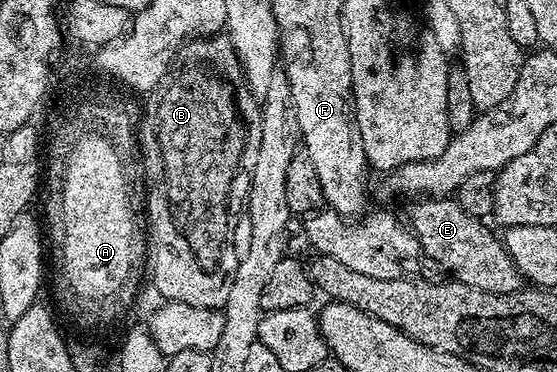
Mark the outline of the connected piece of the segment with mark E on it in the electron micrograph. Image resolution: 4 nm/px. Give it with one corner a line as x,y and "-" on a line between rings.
449,196
417,200
412,206
411,229
430,263
438,267
453,266
454,272
457,273
454,274
456,281
471,288
479,288
479,292
513,294
522,289
523,277
520,268
509,255
504,241
498,235
496,238
485,227
486,223
482,219
471,216

